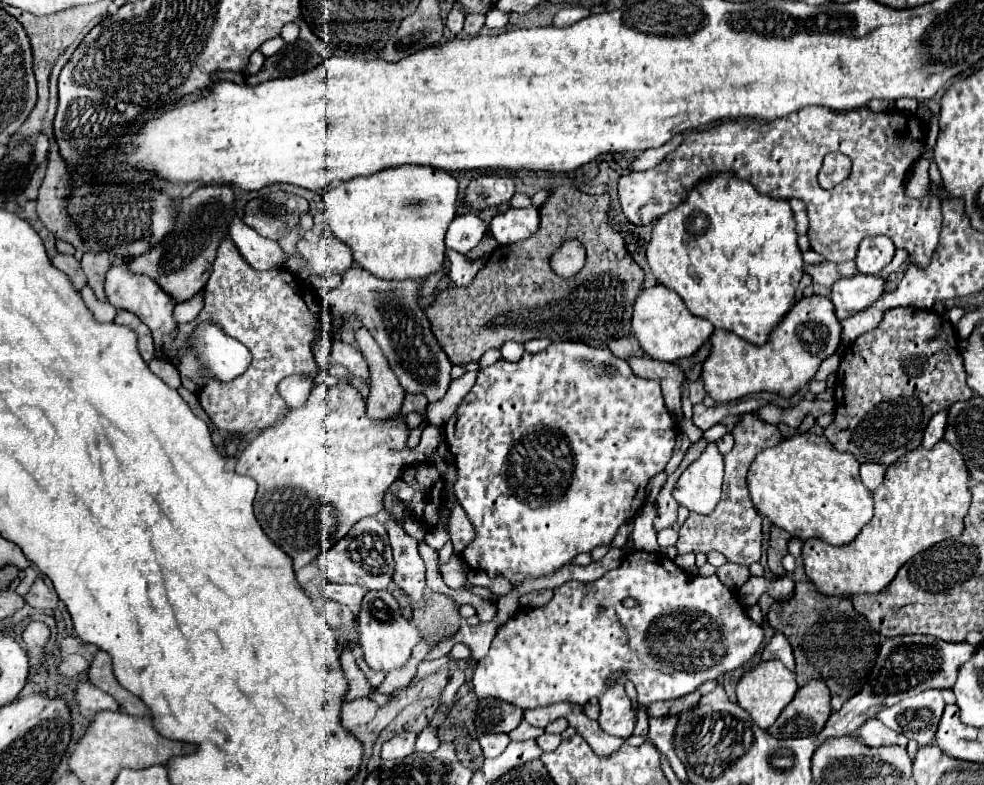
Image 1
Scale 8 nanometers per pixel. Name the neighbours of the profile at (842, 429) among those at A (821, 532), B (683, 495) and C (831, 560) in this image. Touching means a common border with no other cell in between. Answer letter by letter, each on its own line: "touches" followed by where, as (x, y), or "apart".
A: touches (840, 451)
B: apart
C: touches (903, 455)

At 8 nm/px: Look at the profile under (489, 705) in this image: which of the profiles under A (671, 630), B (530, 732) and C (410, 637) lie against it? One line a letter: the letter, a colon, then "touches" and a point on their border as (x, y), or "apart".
A: touches (505, 701)
B: touches (516, 727)
C: apart

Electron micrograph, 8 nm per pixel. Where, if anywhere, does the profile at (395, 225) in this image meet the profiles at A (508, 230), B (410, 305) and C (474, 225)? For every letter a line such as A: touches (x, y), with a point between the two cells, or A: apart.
A: apart
B: touches (386, 279)
C: touches (446, 231)

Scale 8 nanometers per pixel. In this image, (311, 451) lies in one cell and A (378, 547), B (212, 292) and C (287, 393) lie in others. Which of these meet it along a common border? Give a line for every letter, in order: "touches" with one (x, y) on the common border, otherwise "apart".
A: touches (347, 532)
B: touches (277, 424)
C: touches (306, 401)

